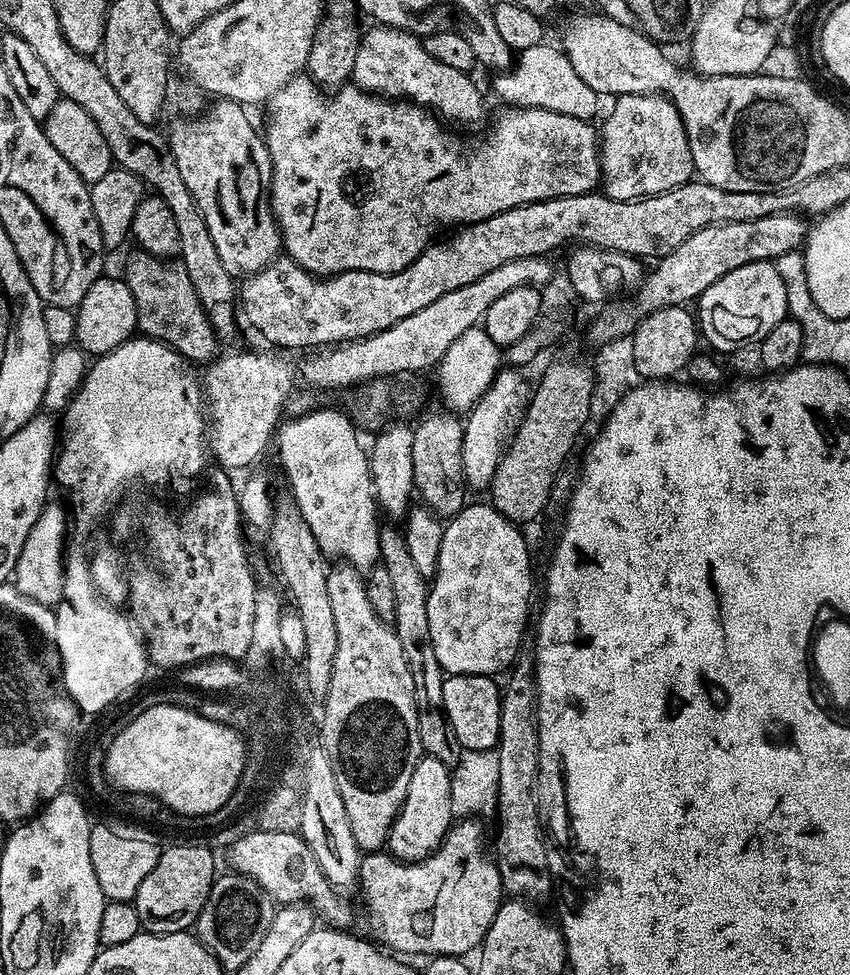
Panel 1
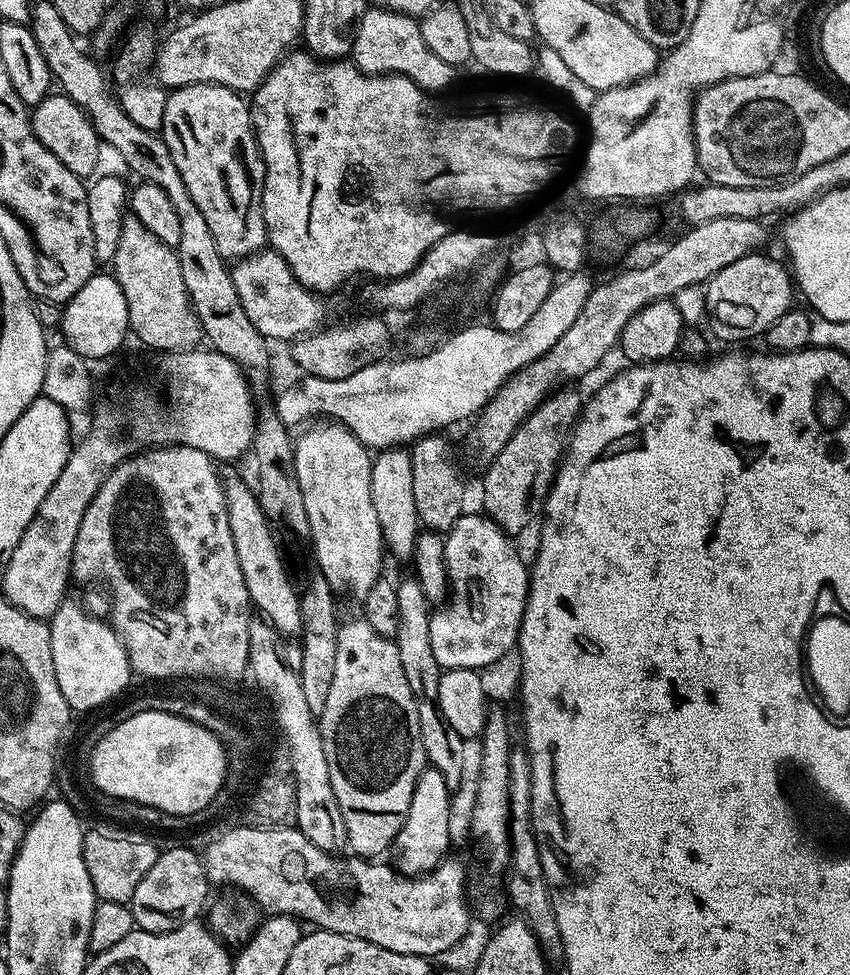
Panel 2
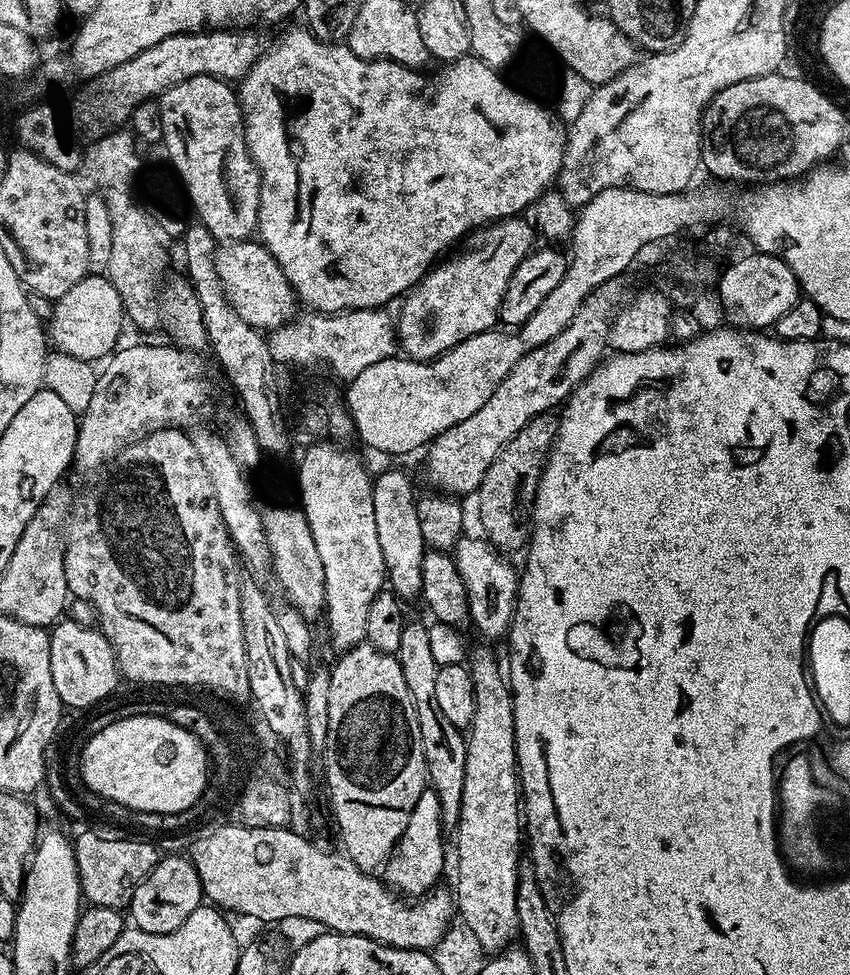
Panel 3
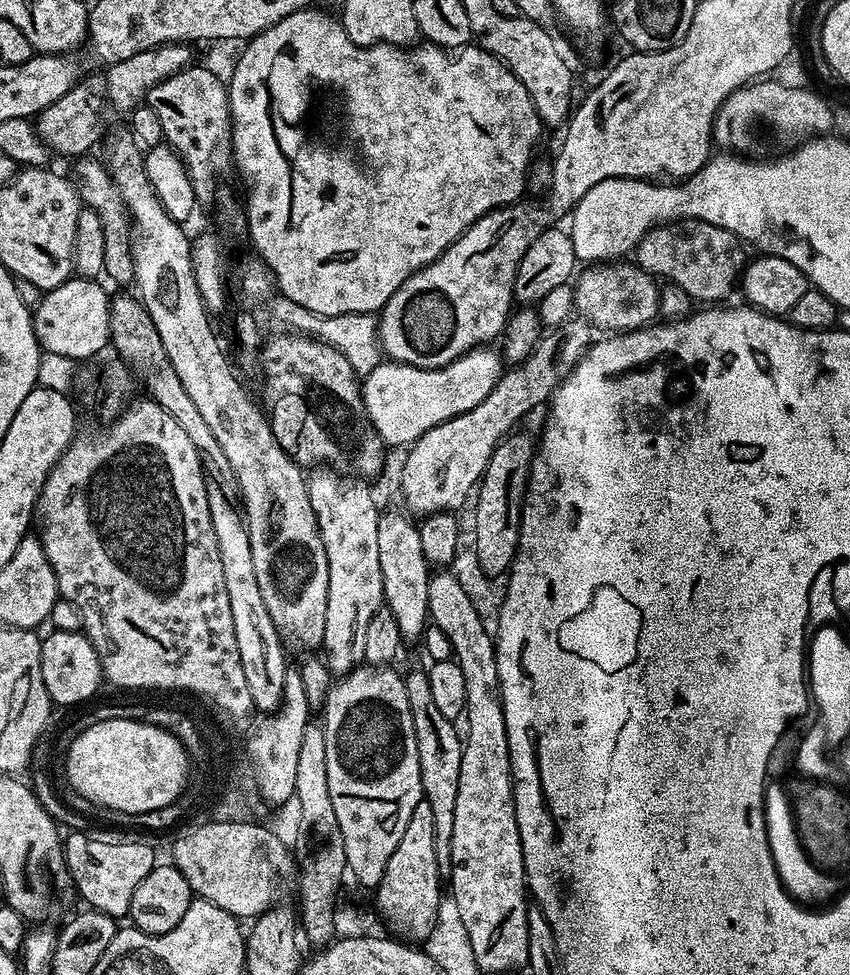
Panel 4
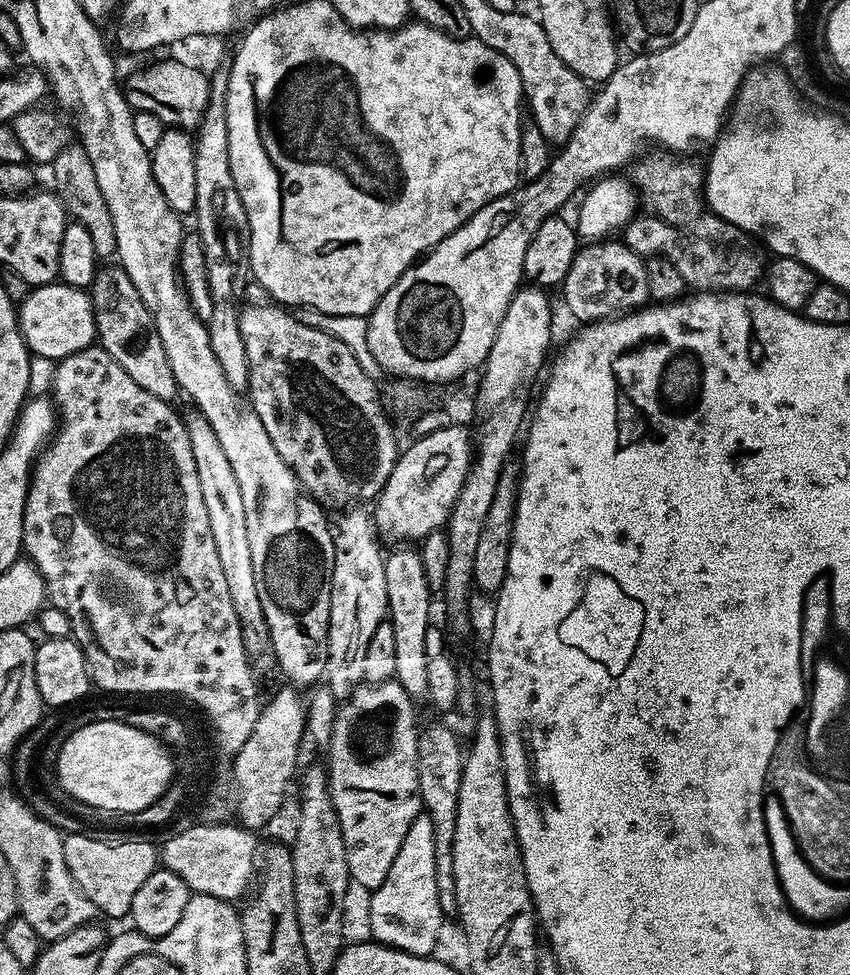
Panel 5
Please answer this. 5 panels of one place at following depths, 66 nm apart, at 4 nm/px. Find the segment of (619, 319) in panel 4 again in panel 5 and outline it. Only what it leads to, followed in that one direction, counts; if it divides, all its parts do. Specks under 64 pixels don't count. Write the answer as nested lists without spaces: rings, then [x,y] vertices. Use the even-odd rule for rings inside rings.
[[[616,238],[588,242],[577,251],[562,285],[564,304],[580,322],[595,322],[635,312],[649,303],[648,265],[645,257]]]

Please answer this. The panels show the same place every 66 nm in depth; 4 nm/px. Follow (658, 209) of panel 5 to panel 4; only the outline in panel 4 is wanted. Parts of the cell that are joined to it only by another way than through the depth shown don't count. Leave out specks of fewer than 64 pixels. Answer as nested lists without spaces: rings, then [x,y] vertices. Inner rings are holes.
[[[685,220],[683,222],[673,222],[667,226],[657,226],[652,231],[647,232],[642,238],[642,242],[634,253],[635,263],[639,264],[644,271],[657,278],[667,278],[671,283],[682,286],[686,294],[694,302],[708,300],[704,302],[724,302],[732,292],[732,287],[737,287],[742,273],[746,267],[744,260],[745,245],[739,236],[734,235],[728,228],[719,228],[713,224],[707,224],[701,220]]]

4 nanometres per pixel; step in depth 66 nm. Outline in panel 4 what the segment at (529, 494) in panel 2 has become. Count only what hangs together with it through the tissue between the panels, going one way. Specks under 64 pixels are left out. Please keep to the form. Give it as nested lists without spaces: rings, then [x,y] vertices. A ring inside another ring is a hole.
[[[509,434],[490,454],[484,476],[474,493],[477,510],[477,556],[482,570],[491,578],[503,577],[516,560],[520,541],[520,523],[524,509],[524,495],[532,469],[532,457],[537,445],[528,436]]]

